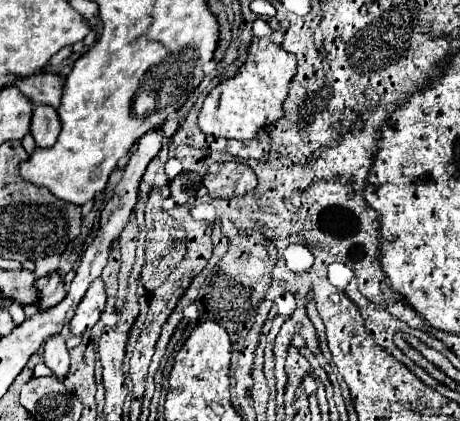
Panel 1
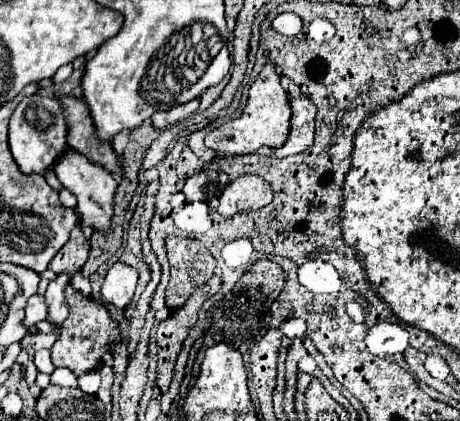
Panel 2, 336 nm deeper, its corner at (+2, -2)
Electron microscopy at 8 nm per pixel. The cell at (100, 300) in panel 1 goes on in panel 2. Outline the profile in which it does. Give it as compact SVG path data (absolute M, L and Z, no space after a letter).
M116 262L108 274L106 280L102 284L102 298L106 304L114 304L116 308L126 308L134 296L138 284L138 270Z

